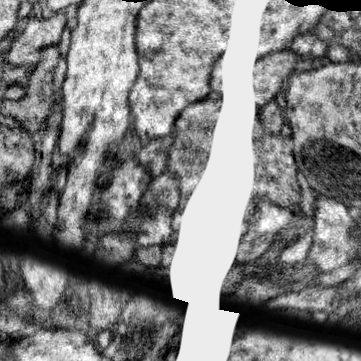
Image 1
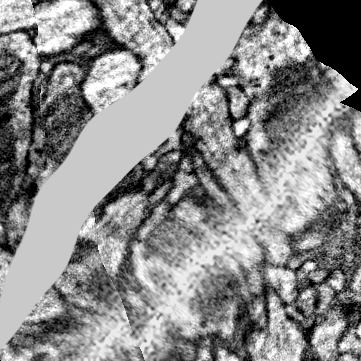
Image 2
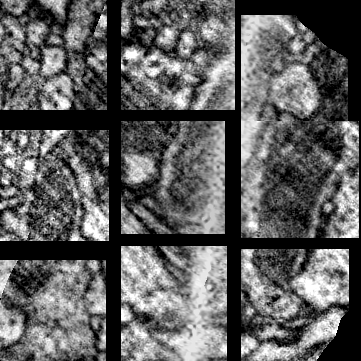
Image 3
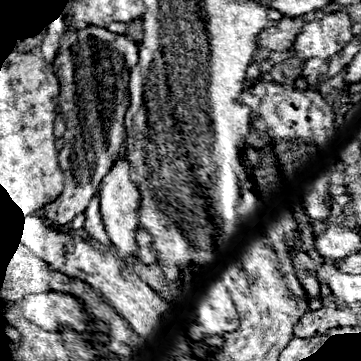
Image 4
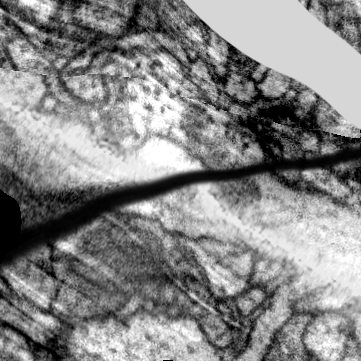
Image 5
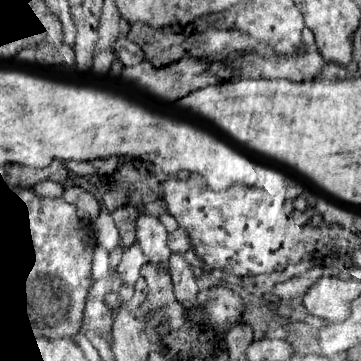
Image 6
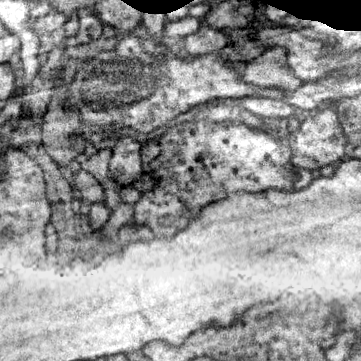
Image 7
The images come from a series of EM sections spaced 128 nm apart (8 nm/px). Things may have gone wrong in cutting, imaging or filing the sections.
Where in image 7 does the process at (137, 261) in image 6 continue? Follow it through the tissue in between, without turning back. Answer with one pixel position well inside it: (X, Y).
(85, 184)

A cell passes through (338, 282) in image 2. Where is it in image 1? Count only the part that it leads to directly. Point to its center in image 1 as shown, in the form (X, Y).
(36, 35)

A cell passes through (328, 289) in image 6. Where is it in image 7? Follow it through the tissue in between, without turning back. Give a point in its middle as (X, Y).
(269, 70)

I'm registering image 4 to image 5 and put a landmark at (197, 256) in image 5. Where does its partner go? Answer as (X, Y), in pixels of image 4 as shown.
(111, 159)

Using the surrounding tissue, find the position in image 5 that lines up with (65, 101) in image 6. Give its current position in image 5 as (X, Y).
(335, 254)

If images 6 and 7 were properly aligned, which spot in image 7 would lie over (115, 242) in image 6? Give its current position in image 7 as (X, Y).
(69, 193)

